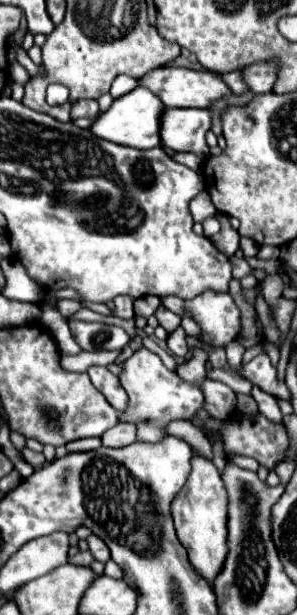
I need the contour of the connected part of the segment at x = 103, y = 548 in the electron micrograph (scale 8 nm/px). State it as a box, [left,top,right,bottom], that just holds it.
[87,534,111,562]

